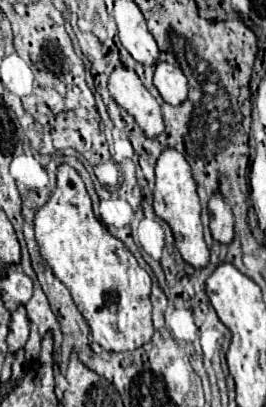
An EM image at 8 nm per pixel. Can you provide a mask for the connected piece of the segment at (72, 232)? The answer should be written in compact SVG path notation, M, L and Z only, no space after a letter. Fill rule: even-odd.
M66 163L60 165L56 191L52 193L48 203L36 211L34 227L42 257L52 267L54 275L72 293L78 311L88 321L92 337L100 347L104 347L106 351L132 351L152 339L154 329L152 329L152 305L150 305L150 275L138 265L136 257L124 247L124 243L114 235L110 235L108 229L96 219L84 181L70 165Z

